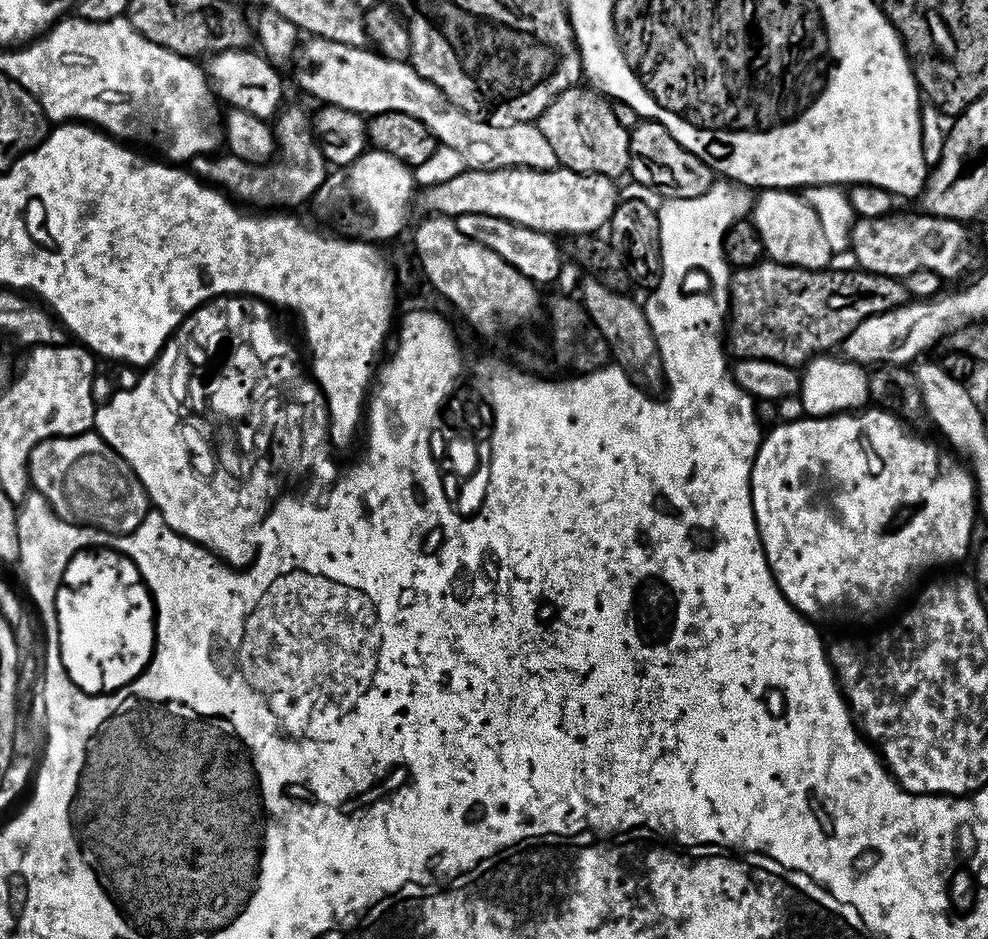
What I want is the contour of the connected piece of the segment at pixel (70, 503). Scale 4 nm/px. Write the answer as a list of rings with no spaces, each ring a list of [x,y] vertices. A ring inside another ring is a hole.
[[[95,430],[77,436],[52,436],[38,442],[28,455],[28,478],[31,487],[67,524],[78,524],[97,532],[110,532],[114,536],[126,536],[137,531],[150,515],[148,494],[142,482],[132,472],[131,466],[117,454]]]

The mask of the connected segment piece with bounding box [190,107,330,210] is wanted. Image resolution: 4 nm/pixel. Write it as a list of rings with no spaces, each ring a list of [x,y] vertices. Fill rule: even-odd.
[[[286,108],[274,120],[274,144],[278,149],[278,156],[280,152],[280,160],[253,163],[249,167],[252,169],[243,176],[240,174],[242,162],[236,156],[205,154],[195,156],[190,162],[192,175],[221,190],[227,184],[238,184],[235,195],[245,205],[257,204],[260,207],[257,209],[260,210],[296,210],[299,204],[304,204],[307,200],[311,201],[328,176],[330,168],[320,145],[316,142],[316,135],[312,132],[309,113],[304,113],[300,108]]]

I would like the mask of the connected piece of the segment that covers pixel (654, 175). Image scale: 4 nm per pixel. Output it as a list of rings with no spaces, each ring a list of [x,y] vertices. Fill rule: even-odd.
[[[644,120],[631,129],[628,141],[630,142],[628,172],[644,188],[664,192],[665,197],[686,199],[706,194],[714,183],[712,167],[678,142],[674,142],[672,135],[653,120]]]

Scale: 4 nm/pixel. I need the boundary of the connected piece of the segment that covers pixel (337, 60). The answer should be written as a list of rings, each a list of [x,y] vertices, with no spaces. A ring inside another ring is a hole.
[[[314,36],[305,39],[304,44],[304,65],[300,68],[300,84],[312,96],[317,96],[320,102],[324,104],[333,104],[334,106],[342,106],[346,110],[354,110],[361,114],[375,114],[378,112],[401,112],[402,114],[410,114],[414,118],[418,118],[418,122],[422,122],[425,126],[436,135],[437,141],[441,145],[456,150],[458,154],[464,159],[465,165],[469,169],[499,169],[499,168],[532,168],[534,171],[550,171],[557,167],[558,161],[554,150],[550,146],[550,142],[546,142],[546,134],[542,134],[542,130],[535,123],[532,124],[512,124],[516,122],[508,122],[508,125],[503,128],[500,124],[487,124],[484,120],[475,120],[475,115],[472,112],[464,112],[457,104],[451,102],[442,95],[438,90],[438,86],[434,86],[430,82],[426,82],[426,78],[422,78],[415,70],[412,69],[411,64],[402,60],[391,60],[385,56],[381,56],[379,52],[373,50],[371,47],[365,46],[362,48],[355,48],[354,46],[342,46],[342,42],[334,42],[333,40],[324,40],[320,36]]]

